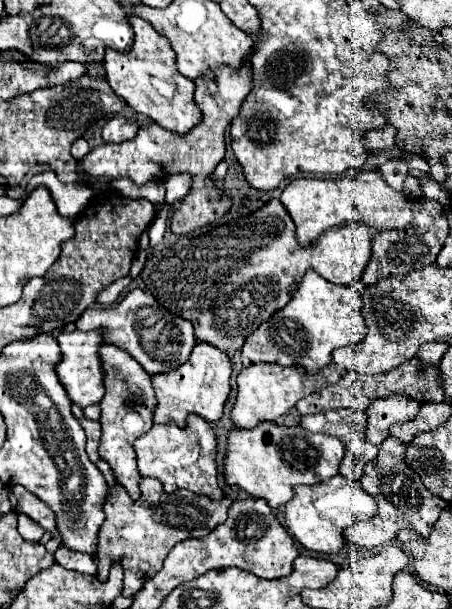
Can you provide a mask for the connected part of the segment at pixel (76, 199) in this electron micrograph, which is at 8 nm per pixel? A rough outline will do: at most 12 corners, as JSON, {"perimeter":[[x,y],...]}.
{"perimeter":[[53,172],[33,176],[51,190],[61,216],[77,218],[93,200],[87,184],[61,182]]}

